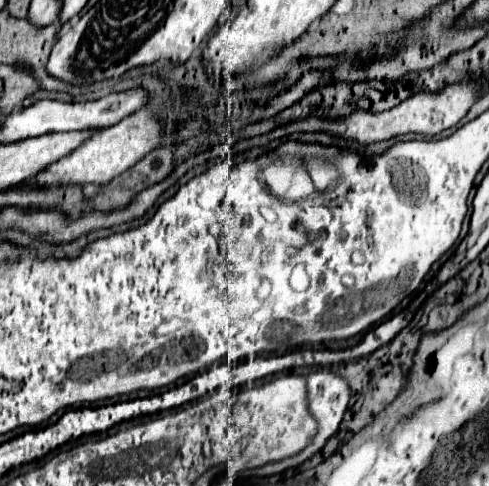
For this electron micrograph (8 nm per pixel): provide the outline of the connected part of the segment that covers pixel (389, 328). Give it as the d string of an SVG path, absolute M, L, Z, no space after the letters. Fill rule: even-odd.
M402 311L400 315L396 315L396 317L390 317L388 321L384 321L382 325L378 325L376 329L374 329L374 333L376 333L376 339L378 339L378 345L382 347L382 345L386 345L386 343L390 343L408 323L410 323L410 313L408 311Z

